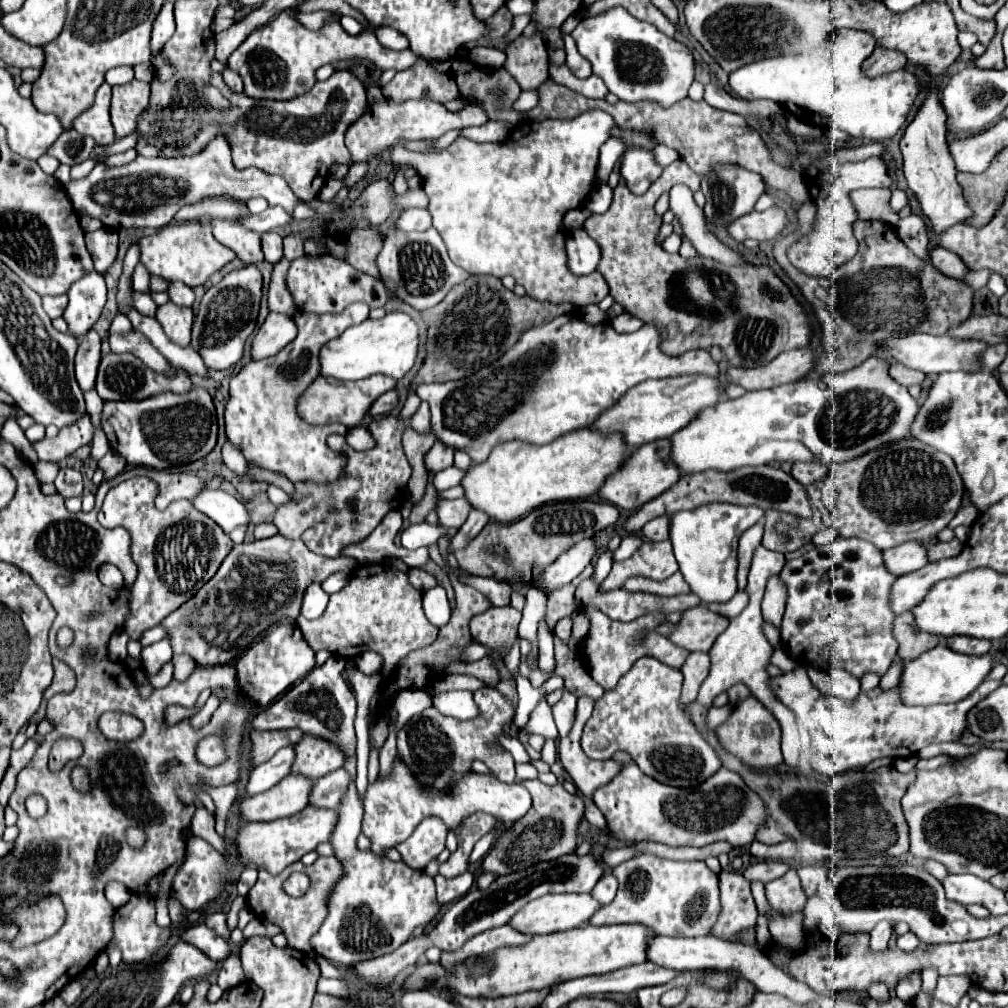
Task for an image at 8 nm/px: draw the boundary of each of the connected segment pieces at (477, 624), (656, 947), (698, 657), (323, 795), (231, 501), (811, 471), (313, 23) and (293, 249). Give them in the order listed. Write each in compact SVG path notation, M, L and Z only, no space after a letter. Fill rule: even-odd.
M491 606L471 618L471 636L493 650L509 648L515 640L521 618L522 613L513 606Z
M653 936L647 946L647 962L653 962L655 966L671 968L671 970L691 970L691 968L735 968L745 974L747 980L755 987L765 993L777 993L793 1002L807 1004L815 998L813 990L805 988L805 984L793 980L785 972L781 972L773 962L761 954L753 946L743 946L743 944L733 944L725 942L713 936L697 936L697 938L671 938L671 936Z
M689 652L687 662L681 666L681 672L685 680L683 680L683 692L679 704L687 706L697 698L699 686L709 674L709 656L705 652Z
M335 770L331 774L325 774L323 778L317 778L309 792L309 804L317 808L337 808L337 802L341 802L341 794L345 794L347 784L349 774L345 770Z
M205 488L201 494L197 494L197 498L193 498L193 506L215 520L227 534L239 524L249 524L249 514L245 506L235 496L223 490Z
M793 462L793 478L799 480L803 486L809 486L813 482L819 482L827 476L829 466L823 462Z
M311 12L297 13L294 18L299 20L299 22L304 26L307 26L307 28L319 30L319 28L321 28L321 26L325 26L325 22L329 22L331 18L333 18L333 20L339 20L341 16L337 16L337 14L329 14L329 12Z
M287 236L283 240L283 256L287 260L293 260L295 256L303 256L303 242L299 240L299 236Z

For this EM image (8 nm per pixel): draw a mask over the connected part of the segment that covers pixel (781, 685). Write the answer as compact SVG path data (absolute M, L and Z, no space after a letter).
M799 666L791 672L781 672L769 678L773 682L773 694L789 710L793 710L797 722L805 726L811 734L809 762L817 774L833 776L847 770L859 770L871 760L889 758L909 758L931 742L957 742L965 730L967 712L983 700L991 690L999 686L999 680L985 680L967 700L957 704L935 704L935 706L905 706L899 698L897 688L883 692L875 688L871 692L861 692L855 702L843 702L833 696L823 696L811 686L807 670Z

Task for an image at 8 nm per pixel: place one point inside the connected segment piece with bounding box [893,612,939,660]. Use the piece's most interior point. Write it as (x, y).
(911, 642)

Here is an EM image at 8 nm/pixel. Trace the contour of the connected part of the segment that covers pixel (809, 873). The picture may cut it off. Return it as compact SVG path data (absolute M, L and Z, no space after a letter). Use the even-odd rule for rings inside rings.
M801 866L797 874L801 878L801 888L805 890L805 896L815 896L819 882L827 878L827 870L821 866Z

